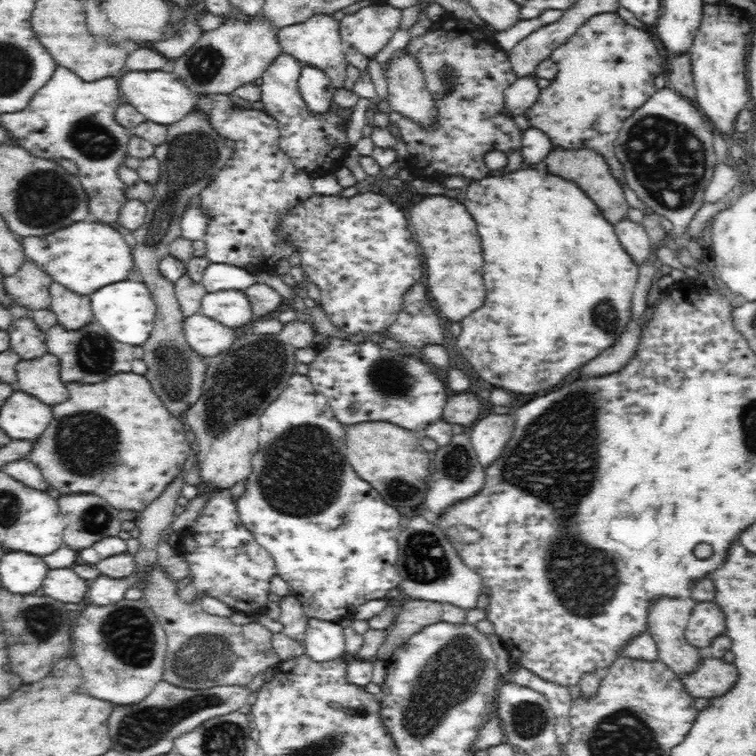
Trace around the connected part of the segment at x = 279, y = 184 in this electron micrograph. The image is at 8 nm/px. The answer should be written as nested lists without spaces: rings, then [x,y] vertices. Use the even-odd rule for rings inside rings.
[[[196,95],[195,107],[197,109],[202,109],[206,113],[210,113],[210,123],[214,126],[219,135],[225,140],[230,140],[234,146],[231,158],[213,180],[212,184],[208,185],[200,195],[200,210],[202,213],[206,213],[210,217],[210,222],[208,226],[205,227],[205,234],[202,241],[205,243],[206,251],[205,256],[212,263],[220,264],[231,264],[240,268],[246,268],[246,266],[258,266],[260,270],[273,270],[276,268],[276,260],[280,260],[280,256],[290,256],[292,254],[292,248],[286,244],[281,244],[277,241],[276,233],[273,232],[273,228],[276,227],[276,218],[281,215],[284,211],[288,210],[289,207],[295,206],[300,202],[304,202],[304,199],[310,198],[314,194],[312,179],[308,178],[308,173],[300,172],[300,169],[296,168],[296,165],[292,164],[292,159],[282,151],[279,147],[278,139],[278,128],[276,126],[276,121],[272,120],[272,117],[268,116],[261,110],[244,109],[240,110],[239,107],[235,107],[231,96],[218,96],[218,97],[200,97]]]

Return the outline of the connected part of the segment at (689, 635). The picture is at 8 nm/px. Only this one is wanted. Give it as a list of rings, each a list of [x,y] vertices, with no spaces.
[[[713,601],[698,602],[685,628],[685,640],[693,648],[703,652],[713,638],[725,632],[724,613]]]

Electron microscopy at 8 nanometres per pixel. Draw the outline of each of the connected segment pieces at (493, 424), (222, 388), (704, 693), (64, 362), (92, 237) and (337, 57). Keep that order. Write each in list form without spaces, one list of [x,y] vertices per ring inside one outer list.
[[[490,414],[470,426],[468,433],[472,447],[484,469],[500,457],[512,436],[512,430],[514,420],[510,414]]]
[[[291,321],[284,323],[284,330],[280,334],[248,334],[238,338],[236,342],[232,342],[228,350],[210,357],[206,360],[206,372],[204,388],[199,399],[184,414],[184,422],[190,426],[194,436],[196,437],[196,462],[200,469],[199,484],[210,484],[211,491],[209,493],[200,493],[196,495],[196,499],[190,500],[186,510],[173,519],[171,523],[172,531],[184,532],[191,526],[191,522],[196,522],[197,516],[200,516],[202,508],[208,503],[208,496],[216,490],[228,490],[237,482],[248,479],[252,472],[252,460],[259,450],[259,432],[260,432],[260,415],[263,413],[268,402],[274,402],[277,395],[288,384],[288,379],[297,372],[294,370],[296,366],[296,358],[294,358],[294,350],[296,348],[306,348],[312,340],[314,340],[314,324],[306,323],[306,321]]]
[[[704,654],[693,671],[680,675],[684,689],[694,698],[716,698],[724,694],[737,680],[733,663]]]
[[[96,322],[80,327],[78,330],[66,330],[64,326],[56,323],[45,332],[45,337],[48,352],[56,356],[62,368],[60,380],[64,382],[96,384],[116,372],[130,372],[132,368],[134,347],[118,342],[116,339],[112,340],[106,330]]]
[[[98,220],[76,222],[68,228],[50,231],[46,236],[29,235],[27,238],[20,237],[20,240],[26,256],[44,269],[52,282],[81,296],[126,280],[130,276],[130,270],[134,270],[131,248],[123,236],[115,228]]]
[[[316,14],[307,18],[305,22],[278,29],[277,38],[284,52],[292,55],[303,65],[314,66],[323,70],[336,89],[344,87],[344,80],[348,76],[346,66],[349,62],[345,57],[346,46],[340,35],[339,22],[332,15]]]

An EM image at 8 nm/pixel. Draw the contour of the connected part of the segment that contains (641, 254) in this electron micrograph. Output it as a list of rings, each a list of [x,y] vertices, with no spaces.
[[[625,217],[618,224],[615,224],[615,233],[624,250],[631,255],[631,258],[634,258],[638,266],[642,266],[642,262],[650,256],[652,246],[645,228]]]

